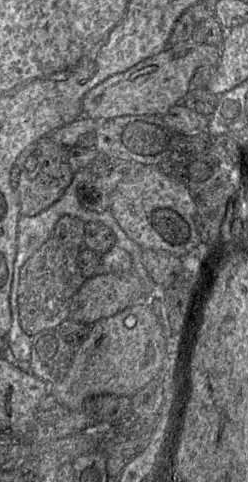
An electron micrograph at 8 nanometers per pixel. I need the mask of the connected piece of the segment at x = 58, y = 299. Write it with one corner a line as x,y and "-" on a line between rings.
51,236
21,267
17,303
20,325
27,335
56,329
68,319
72,297
86,280
77,264
80,249

